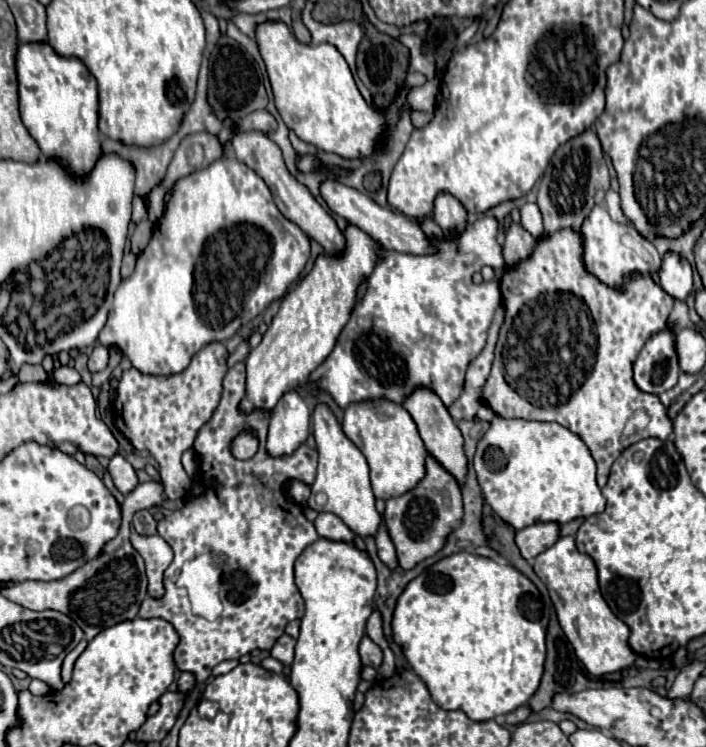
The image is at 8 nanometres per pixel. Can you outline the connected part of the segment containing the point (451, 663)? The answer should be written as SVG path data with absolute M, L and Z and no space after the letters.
M457 552L407 584L393 614L393 642L403 650L411 670L423 678L435 704L443 710L463 710L471 720L483 722L525 706L537 692L547 654L547 626L549 610L527 576L509 564Z

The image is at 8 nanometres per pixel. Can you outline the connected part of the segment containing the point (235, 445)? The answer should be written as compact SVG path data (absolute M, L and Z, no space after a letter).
M243 430L241 434L237 434L235 440L231 440L231 452L239 460L249 460L251 456L255 456L257 448L259 448L259 442L253 430Z

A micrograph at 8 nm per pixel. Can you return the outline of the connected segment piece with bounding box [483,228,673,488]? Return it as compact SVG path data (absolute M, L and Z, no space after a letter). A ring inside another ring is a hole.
M563 228L555 232L553 236L541 238L533 254L527 260L519 262L517 266L509 268L505 276L501 278L501 294L503 294L503 304L507 308L507 314L505 314L505 324L499 332L499 342L495 348L495 362L493 362L491 374L483 390L483 400L501 418L557 422L569 428L591 450L597 462L597 484L599 488L603 488L607 484L611 464L621 456L625 448L649 436L665 440L673 432L673 424L667 418L667 410L663 408L661 400L657 396L639 392L639 388L635 388L633 384L633 370L631 370L643 344L653 334L657 334L659 330L667 326L673 300L671 296L667 296L667 292L663 292L663 288L651 276L631 278L627 282L627 292L617 292L613 288L607 288L605 284L599 284L595 276L585 272L579 260L579 252L581 252L581 236L569 228ZM559 292L571 294L571 298L569 296L561 300L547 298ZM583 302L589 308L593 328L595 328L591 336L585 336L583 332L583 318L581 318L581 306L579 306ZM541 312L545 314L545 320L547 320L543 326L539 324ZM635 410L645 410L649 414L647 430L639 430L639 436L623 436L625 422Z

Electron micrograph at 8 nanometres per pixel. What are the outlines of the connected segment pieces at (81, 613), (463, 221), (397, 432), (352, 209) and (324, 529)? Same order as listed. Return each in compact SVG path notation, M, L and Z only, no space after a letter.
M153 480L139 484L133 492L127 494L121 506L123 524L121 524L119 536L111 540L95 560L77 568L71 576L63 580L57 580L57 582L27 580L27 582L3 588L1 594L11 602L29 610L57 610L67 614L71 620L75 620L81 626L87 642L91 642L105 628L111 628L125 620L135 620L139 616L141 602L147 598L147 576L145 576L143 558L129 542L129 522L137 510L157 506L159 502L163 502L163 498L165 496L163 496L161 484Z
M439 194L435 198L433 218L443 228L445 238L455 238L467 228L467 212L451 194Z
M385 400L351 404L345 410L343 432L369 462L375 498L387 500L403 496L403 492L409 492L411 488L415 488L415 484L419 484L419 480L423 480L427 450L413 418L403 406Z
M331 178L323 180L319 190L321 190L321 196L327 202L327 206L337 216L345 218L349 224L363 228L369 236L375 236L375 240L379 240L379 244L383 244L385 250L395 250L395 252L413 254L413 256L427 256L427 254L437 252L419 224L415 224L413 220L407 220L407 216L399 216L399 212L391 212L391 208L383 208L383 206L375 204L369 196L361 194L359 190L349 188L345 184L341 184L339 180L331 180Z
M321 512L315 520L315 528L317 528L317 534L321 538L327 538L327 540L333 540L333 542L351 542L355 544L359 550L367 550L365 546L365 540L359 538L355 532L351 532L343 522L341 518L337 518L335 514L329 514L329 512Z

